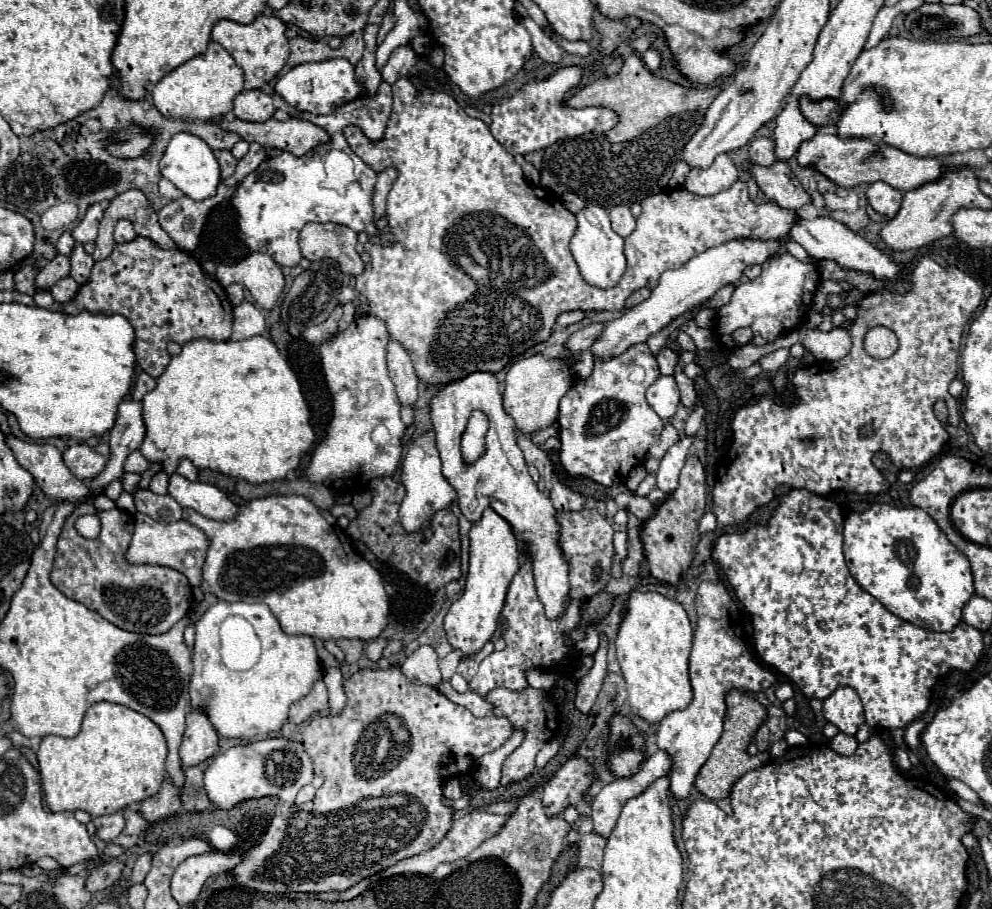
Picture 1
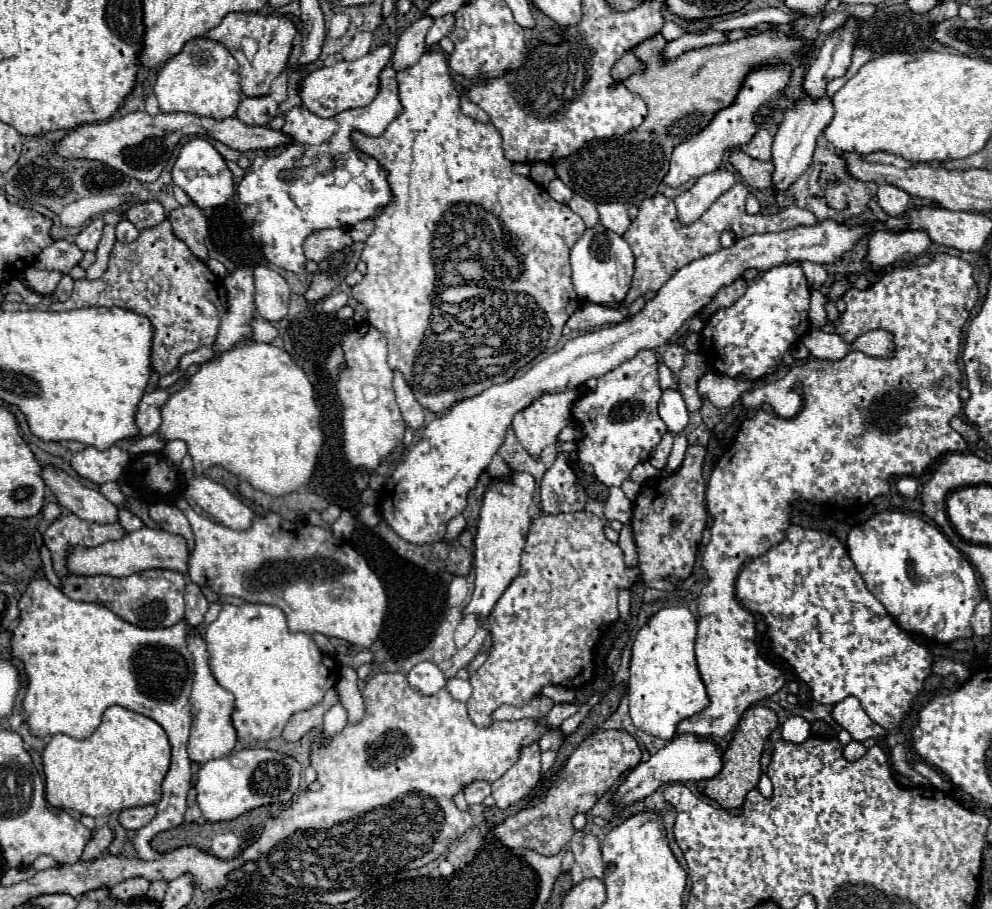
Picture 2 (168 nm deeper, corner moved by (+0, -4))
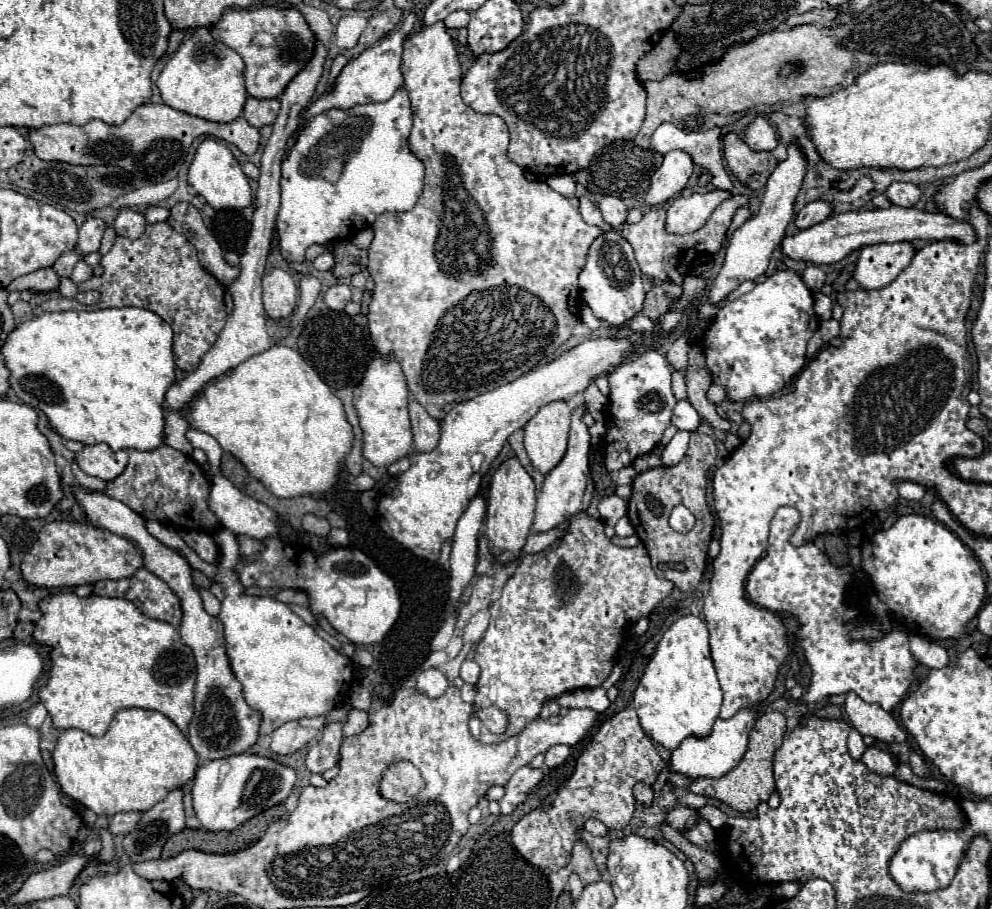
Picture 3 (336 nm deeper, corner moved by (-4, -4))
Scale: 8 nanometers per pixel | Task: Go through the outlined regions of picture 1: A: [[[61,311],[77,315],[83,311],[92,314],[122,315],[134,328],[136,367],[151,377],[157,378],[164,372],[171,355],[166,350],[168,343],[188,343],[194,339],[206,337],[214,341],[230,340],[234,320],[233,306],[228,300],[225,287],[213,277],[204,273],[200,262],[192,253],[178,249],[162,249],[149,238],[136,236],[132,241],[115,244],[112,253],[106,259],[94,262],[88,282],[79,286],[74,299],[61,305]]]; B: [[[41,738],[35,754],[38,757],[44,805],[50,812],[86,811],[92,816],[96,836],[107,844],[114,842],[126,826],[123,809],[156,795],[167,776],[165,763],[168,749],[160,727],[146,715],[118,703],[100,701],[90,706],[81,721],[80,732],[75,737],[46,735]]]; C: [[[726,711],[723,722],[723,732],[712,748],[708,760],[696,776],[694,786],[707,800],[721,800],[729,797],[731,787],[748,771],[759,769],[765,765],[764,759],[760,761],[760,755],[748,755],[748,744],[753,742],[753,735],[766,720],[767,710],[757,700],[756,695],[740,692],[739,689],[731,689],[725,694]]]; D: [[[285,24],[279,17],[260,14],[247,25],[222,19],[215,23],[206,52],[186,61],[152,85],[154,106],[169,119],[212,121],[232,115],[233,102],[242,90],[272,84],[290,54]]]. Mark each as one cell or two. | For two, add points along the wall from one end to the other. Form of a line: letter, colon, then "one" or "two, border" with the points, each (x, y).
A: one
B: two, border (122, 810), (107, 814), (92, 818)
C: one
D: two, border (211, 40), (217, 42), (242, 69), (244, 89)

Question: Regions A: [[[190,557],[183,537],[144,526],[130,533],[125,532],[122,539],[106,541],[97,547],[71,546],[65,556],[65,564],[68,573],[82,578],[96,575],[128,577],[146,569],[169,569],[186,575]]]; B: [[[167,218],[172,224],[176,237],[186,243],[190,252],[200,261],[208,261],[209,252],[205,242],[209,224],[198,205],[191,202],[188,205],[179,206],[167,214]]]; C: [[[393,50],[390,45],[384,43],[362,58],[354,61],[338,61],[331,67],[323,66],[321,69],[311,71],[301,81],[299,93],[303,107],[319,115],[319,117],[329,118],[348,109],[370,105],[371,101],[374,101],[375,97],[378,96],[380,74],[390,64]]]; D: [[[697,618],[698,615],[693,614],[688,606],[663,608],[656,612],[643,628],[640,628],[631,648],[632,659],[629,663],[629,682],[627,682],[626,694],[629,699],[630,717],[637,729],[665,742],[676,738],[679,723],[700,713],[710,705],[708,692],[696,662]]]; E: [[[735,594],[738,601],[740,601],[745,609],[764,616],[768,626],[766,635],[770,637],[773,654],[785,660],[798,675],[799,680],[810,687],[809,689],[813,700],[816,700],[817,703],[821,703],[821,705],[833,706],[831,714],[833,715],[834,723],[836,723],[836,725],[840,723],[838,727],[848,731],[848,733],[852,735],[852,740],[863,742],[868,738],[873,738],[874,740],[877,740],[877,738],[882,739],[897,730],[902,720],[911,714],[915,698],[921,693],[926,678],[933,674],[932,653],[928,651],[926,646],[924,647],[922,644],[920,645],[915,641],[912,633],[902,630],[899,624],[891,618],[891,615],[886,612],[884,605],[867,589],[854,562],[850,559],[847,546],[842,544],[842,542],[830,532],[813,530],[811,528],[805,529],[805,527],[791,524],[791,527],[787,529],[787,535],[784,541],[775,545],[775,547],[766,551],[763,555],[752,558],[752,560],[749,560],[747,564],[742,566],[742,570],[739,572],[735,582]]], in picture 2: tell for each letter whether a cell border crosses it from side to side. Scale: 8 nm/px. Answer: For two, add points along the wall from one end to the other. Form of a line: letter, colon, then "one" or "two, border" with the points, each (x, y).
A: one
B: one
C: one
D: one
E: two, border (832, 705), (846, 696), (854, 696), (859, 701), (863, 710), (888, 733)

